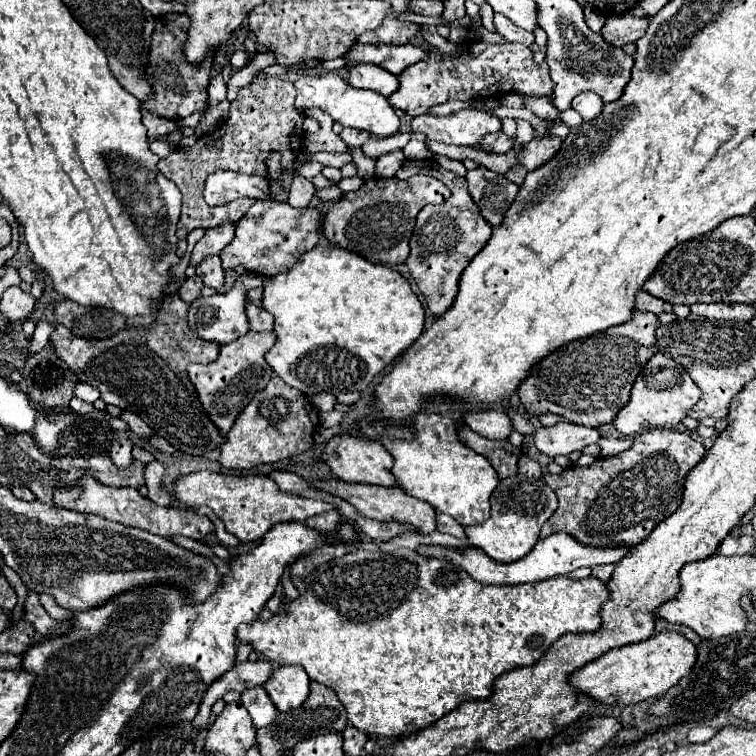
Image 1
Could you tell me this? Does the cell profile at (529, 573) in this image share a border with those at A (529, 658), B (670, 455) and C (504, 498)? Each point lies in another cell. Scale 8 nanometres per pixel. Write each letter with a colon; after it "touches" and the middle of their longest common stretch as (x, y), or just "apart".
A: touches (483, 582)
B: touches (582, 543)
C: touches (499, 560)

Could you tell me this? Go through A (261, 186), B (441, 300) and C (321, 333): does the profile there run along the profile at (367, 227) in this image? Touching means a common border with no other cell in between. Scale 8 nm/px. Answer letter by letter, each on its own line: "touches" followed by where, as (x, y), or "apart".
A: apart
B: touches (425, 204)
C: touches (362, 255)

